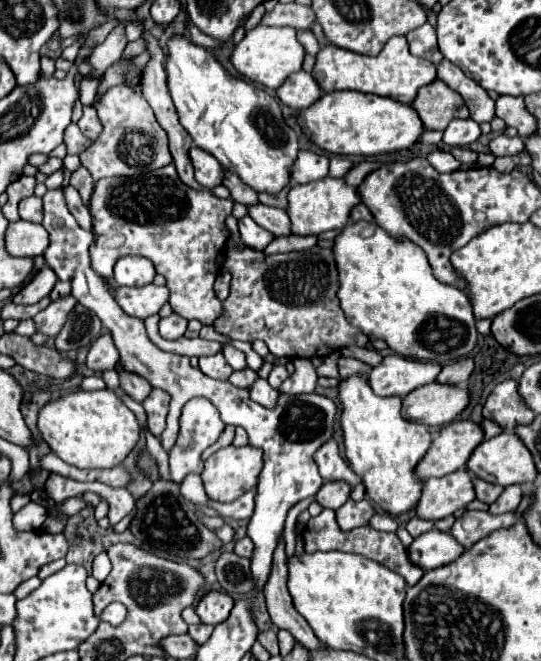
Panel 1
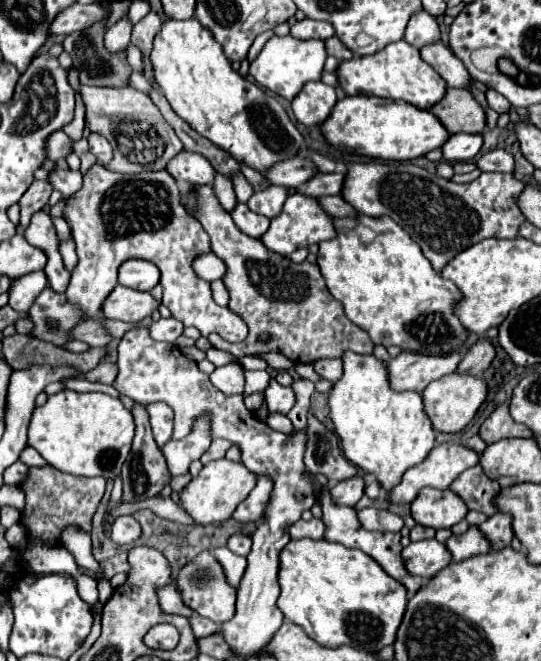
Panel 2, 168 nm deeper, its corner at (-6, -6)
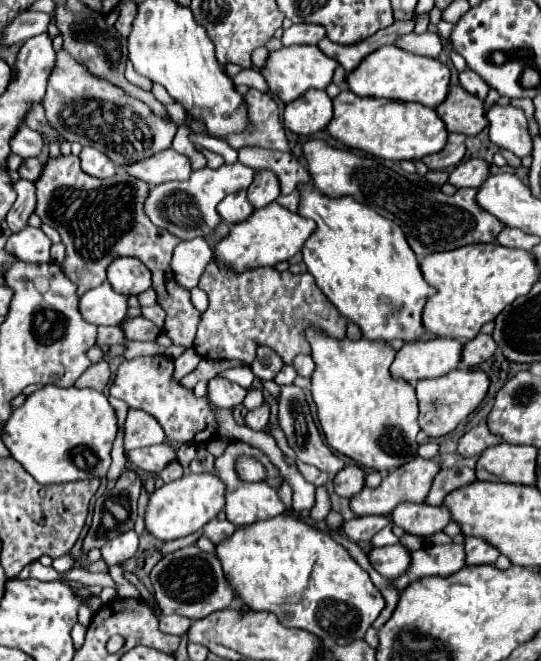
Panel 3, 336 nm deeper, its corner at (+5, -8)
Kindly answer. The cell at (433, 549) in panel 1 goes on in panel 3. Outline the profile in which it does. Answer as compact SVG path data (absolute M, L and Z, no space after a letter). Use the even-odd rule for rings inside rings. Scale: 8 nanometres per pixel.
M393 544L383 548L371 548L367 552L367 558L381 576L385 576L387 580L393 580L393 578L399 578L409 568L411 552L401 544Z

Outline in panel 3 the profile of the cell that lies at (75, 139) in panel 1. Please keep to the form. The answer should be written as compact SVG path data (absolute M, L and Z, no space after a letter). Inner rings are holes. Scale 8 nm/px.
M25 124L17 130L17 136L13 136L13 140L11 140L11 152L19 154L21 158L39 156L43 148L45 148L45 142L43 142L41 134L27 128Z

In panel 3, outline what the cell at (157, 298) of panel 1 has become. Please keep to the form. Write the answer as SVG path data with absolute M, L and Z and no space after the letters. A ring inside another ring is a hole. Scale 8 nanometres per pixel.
M103 282L81 296L79 312L89 324L117 326L127 316L127 296L117 294L107 282Z

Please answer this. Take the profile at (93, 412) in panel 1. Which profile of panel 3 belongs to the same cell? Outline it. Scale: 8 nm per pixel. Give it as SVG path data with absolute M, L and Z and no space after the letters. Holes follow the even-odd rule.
M43 386L29 394L19 408L13 408L9 420L3 426L3 444L11 452L23 468L39 482L39 484L61 484L85 478L105 478L111 466L111 444L117 434L117 418L115 410L107 402L103 392L97 390L79 390L59 388L59 386Z

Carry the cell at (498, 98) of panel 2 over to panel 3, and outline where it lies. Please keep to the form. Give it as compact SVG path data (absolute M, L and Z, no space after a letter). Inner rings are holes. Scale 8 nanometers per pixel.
M465 68L461 74L459 74L459 84L467 90L467 92L471 92L471 94L475 94L475 96L479 96L479 98L485 98L487 96L487 92L489 92L489 86L485 84L485 80L481 78L481 76L477 76L473 70L469 70L469 68Z

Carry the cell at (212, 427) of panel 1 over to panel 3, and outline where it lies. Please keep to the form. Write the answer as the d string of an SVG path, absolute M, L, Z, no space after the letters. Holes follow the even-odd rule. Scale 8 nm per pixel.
M155 444L155 446L125 452L125 458L131 464L135 464L137 468L141 468L145 472L153 472L153 474L159 474L165 468L165 464L169 464L173 460L173 456L177 456L177 454L167 444Z

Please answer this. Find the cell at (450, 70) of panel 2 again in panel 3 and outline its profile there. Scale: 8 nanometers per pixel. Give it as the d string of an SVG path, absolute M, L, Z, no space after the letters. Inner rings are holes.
M411 32L411 34L399 36L393 44L401 50L407 50L419 56L429 56L429 58L437 58L441 52L441 38L435 32L425 32L425 34Z

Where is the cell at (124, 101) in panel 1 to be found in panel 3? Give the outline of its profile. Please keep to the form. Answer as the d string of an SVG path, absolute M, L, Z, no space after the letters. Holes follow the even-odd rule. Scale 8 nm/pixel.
M63 48L57 52L53 72L49 74L43 108L49 126L55 128L59 136L61 132L71 132L71 142L99 148L119 168L171 148L171 140L177 132L177 124L171 118L155 116L153 110L145 106L141 100L129 96L115 84L109 84L109 80L101 80L99 76L93 76L83 64L77 64ZM89 100L99 102L101 108L97 112L89 112L87 106ZM73 110L77 114L71 114Z

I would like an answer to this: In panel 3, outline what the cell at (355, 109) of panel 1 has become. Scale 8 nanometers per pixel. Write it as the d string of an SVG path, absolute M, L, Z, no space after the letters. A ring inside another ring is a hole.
M345 90L333 100L333 112L335 114L327 130L335 140L385 160L421 160L427 154L441 152L449 136L437 112L417 102L359 98L353 92Z

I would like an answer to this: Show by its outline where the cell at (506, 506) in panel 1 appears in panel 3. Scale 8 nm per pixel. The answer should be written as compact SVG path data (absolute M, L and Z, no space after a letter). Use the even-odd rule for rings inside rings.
M465 536L465 554L467 554L465 556L467 566L495 564L495 560L499 558L497 548L493 548L485 540L479 540L479 538L473 538L473 536Z

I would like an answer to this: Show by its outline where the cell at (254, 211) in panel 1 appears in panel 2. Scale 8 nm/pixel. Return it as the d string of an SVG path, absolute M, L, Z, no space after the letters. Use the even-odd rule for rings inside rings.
M270 186L264 192L256 192L252 194L252 198L248 200L248 208L256 214L262 214L266 218L274 218L276 214L280 214L284 200L286 200L286 188L282 186Z

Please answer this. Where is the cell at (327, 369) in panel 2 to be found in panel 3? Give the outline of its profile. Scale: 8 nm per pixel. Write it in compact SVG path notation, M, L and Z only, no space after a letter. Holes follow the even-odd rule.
M297 356L295 360L293 360L293 368L297 370L297 374L301 374L301 376L311 376L311 372L315 370L315 364L313 364L313 360L311 360L311 356Z

